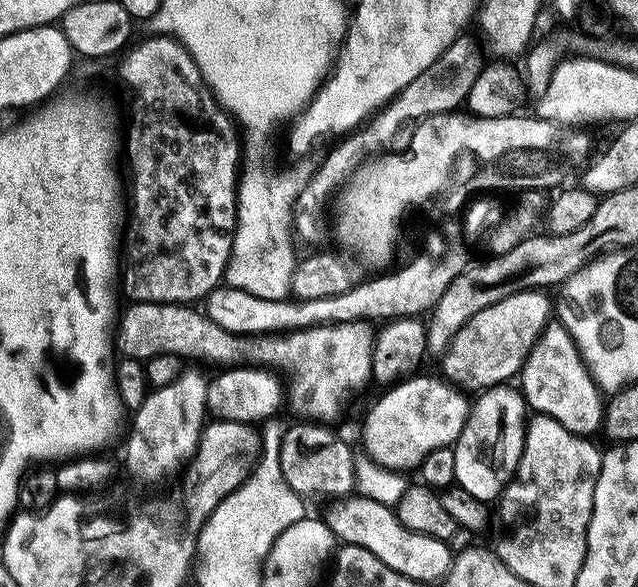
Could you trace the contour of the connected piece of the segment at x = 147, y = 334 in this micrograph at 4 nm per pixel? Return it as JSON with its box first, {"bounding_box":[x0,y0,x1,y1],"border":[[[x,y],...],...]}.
{"bounding_box":[117,302,373,421],"border":[[[132,302],[130,304],[131,308],[128,309],[127,312],[122,312],[121,318],[117,323],[117,351],[120,356],[126,357],[131,361],[146,361],[148,359],[152,359],[153,357],[157,357],[158,355],[178,355],[182,357],[184,360],[190,361],[199,355],[208,355],[209,358],[213,359],[217,363],[223,363],[221,365],[239,365],[247,361],[255,361],[253,359],[257,358],[259,352],[261,353],[261,357],[264,360],[261,360],[264,364],[279,368],[285,366],[287,370],[292,371],[293,377],[291,379],[292,385],[289,385],[289,403],[292,403],[293,406],[296,407],[297,410],[300,411],[300,416],[306,417],[311,421],[331,421],[327,419],[335,419],[339,414],[343,411],[343,398],[346,397],[347,394],[350,393],[351,387],[363,387],[366,383],[369,383],[371,379],[371,369],[372,369],[372,355],[371,349],[373,346],[373,341],[371,338],[371,332],[369,333],[368,327],[370,327],[364,320],[355,320],[353,322],[343,322],[337,324],[319,324],[317,327],[307,327],[303,328],[300,331],[290,332],[286,334],[284,337],[263,337],[263,338],[255,338],[248,337],[246,335],[234,335],[233,333],[229,333],[225,329],[221,329],[213,320],[208,319],[206,314],[202,310],[194,311],[196,308],[191,305],[184,305],[182,303],[136,303]]]}

